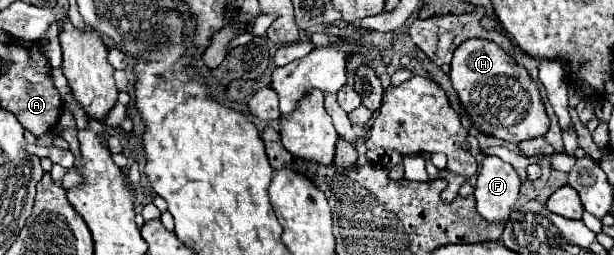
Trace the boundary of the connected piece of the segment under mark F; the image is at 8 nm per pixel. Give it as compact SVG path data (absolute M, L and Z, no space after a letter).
M487 155L481 163L475 187L477 211L493 223L507 223L519 199L521 179L517 171L499 157Z

